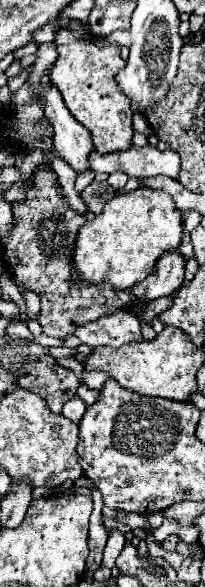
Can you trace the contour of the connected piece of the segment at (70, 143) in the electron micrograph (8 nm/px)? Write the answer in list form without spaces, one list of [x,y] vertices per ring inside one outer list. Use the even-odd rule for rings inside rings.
[[[50,85],[50,89],[42,95],[42,99],[44,99],[44,115],[50,119],[54,127],[56,155],[60,155],[60,159],[64,159],[78,173],[90,171],[88,155],[92,155],[94,151],[92,137],[76,119],[72,119],[56,87]]]

